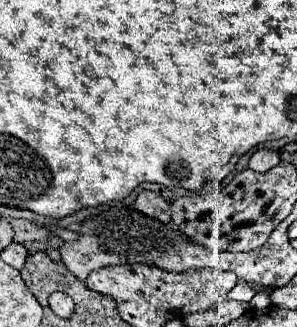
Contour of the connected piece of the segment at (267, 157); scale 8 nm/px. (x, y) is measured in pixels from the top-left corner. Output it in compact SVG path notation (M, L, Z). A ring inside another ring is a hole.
M259 149L259 151L255 151L253 157L249 159L249 169L259 171L259 173L265 173L265 171L273 169L279 161L281 161L279 151L273 151L273 149Z

